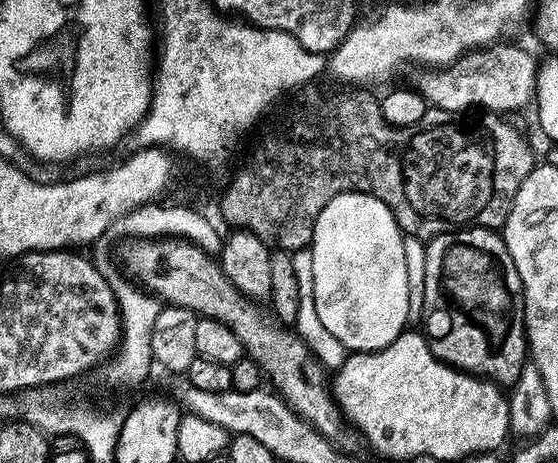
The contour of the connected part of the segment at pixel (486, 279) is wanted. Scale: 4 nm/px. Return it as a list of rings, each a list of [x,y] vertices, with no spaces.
[[[482,228],[456,230],[427,243],[425,260],[425,308],[422,329],[431,343],[433,356],[454,370],[513,388],[521,380],[521,372],[529,364],[527,315],[523,309],[523,285],[509,256],[509,248],[496,231]]]

